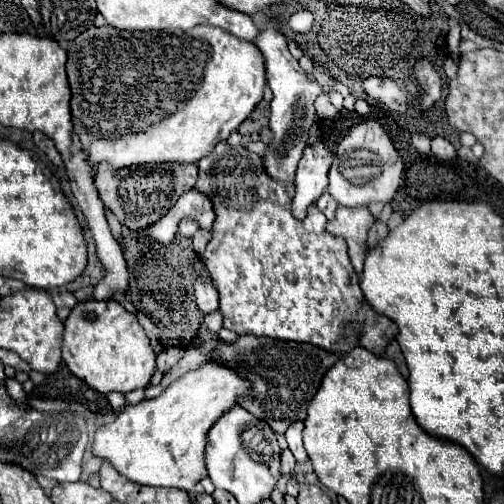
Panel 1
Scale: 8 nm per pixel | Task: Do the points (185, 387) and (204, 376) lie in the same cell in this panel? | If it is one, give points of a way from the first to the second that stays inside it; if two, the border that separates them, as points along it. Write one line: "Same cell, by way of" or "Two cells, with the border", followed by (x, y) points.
Same cell, by way of (197, 389)

